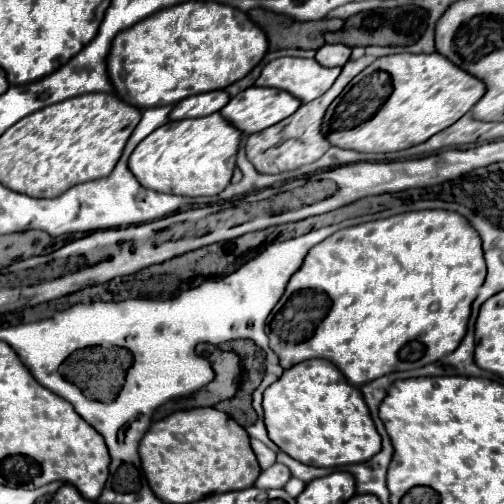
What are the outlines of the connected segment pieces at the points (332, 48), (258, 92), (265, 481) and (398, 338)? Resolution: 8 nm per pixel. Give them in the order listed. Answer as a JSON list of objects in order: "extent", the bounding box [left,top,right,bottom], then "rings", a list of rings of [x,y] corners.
[{"extent":[316,44,352,66],"rings":[[[324,44],[318,52],[316,52],[316,60],[322,66],[344,66],[350,60],[352,48],[344,46],[344,44]]]},{"extent":[220,86,302,134],"rings":[[[250,86],[234,96],[220,114],[240,132],[256,134],[292,116],[300,106],[302,102],[284,90]]]},{"extent":[256,464,292,488],"rings":[[[274,464],[272,468],[264,470],[258,480],[256,480],[256,488],[282,488],[288,480],[292,478],[292,472],[288,466],[284,464]]]},{"extent":[268,210,486,386],"rings":[[[448,210],[404,212],[404,214],[384,218],[384,220],[344,228],[344,230],[334,232],[326,240],[322,240],[320,244],[316,244],[308,252],[302,268],[288,282],[288,288],[286,288],[284,296],[280,298],[280,302],[276,304],[276,308],[270,314],[272,316],[270,332],[268,332],[270,348],[280,356],[280,364],[284,368],[290,368],[290,366],[294,366],[298,362],[304,362],[304,360],[310,360],[310,358],[330,360],[332,364],[336,364],[340,368],[340,372],[344,372],[348,382],[352,382],[354,386],[364,386],[366,382],[372,382],[372,380],[376,380],[384,374],[390,374],[394,370],[398,370],[398,368],[400,370],[420,368],[420,366],[432,364],[440,356],[450,354],[450,352],[456,350],[456,346],[460,344],[460,340],[466,334],[466,324],[468,324],[468,318],[470,318],[470,306],[472,306],[484,278],[486,278],[486,264],[484,264],[484,256],[482,256],[480,234],[472,228],[472,224],[464,216],[460,216],[456,212],[448,212]]]}]

